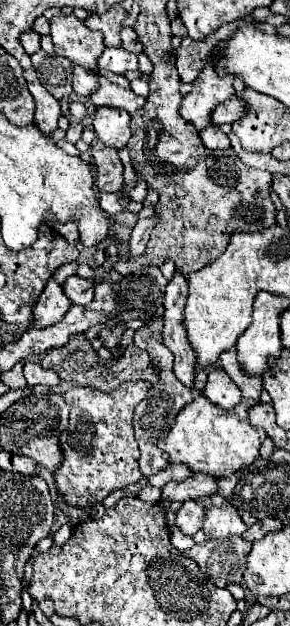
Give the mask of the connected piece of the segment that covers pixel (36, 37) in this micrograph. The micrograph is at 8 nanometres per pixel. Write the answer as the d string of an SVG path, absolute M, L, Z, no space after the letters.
M33 30L25 32L20 36L20 42L25 42L23 46L25 46L25 50L27 50L29 54L33 54L33 52L41 49L40 39L40 35Z

